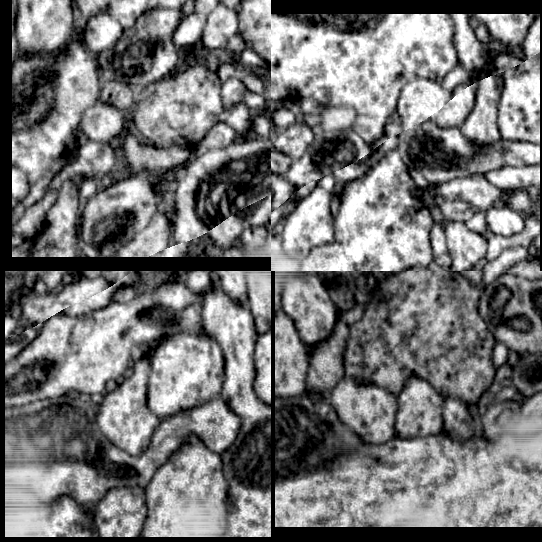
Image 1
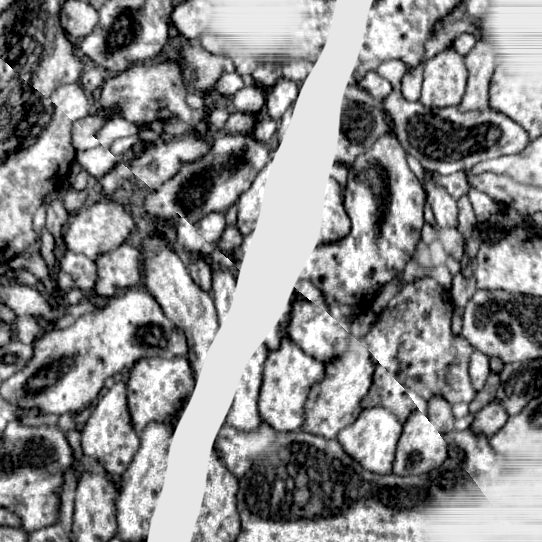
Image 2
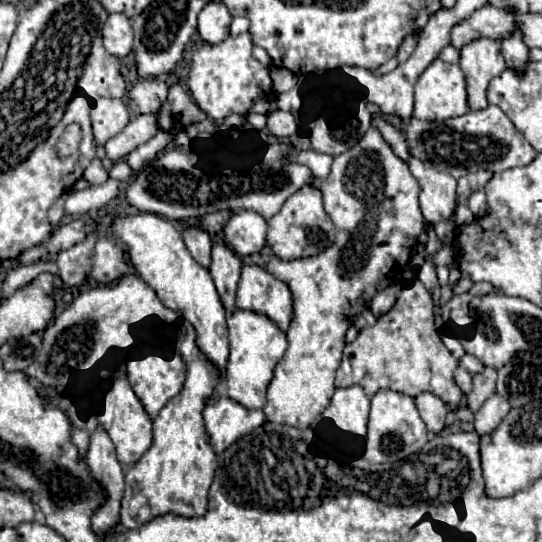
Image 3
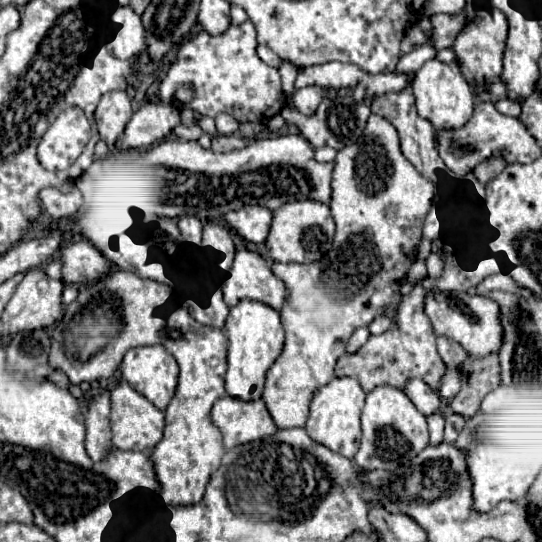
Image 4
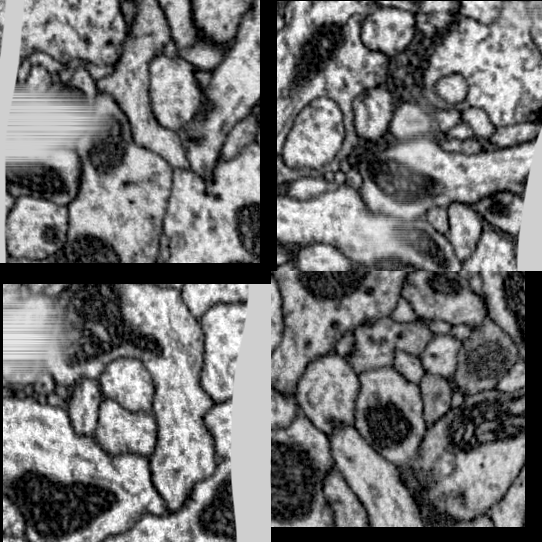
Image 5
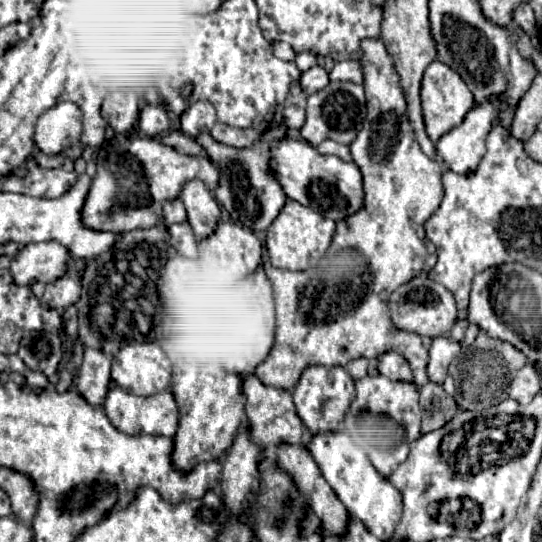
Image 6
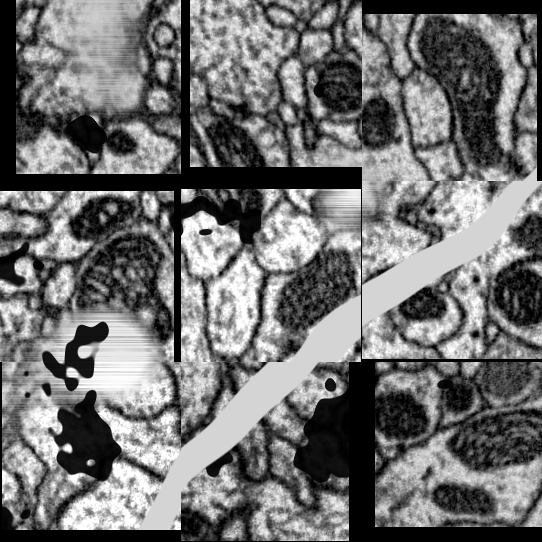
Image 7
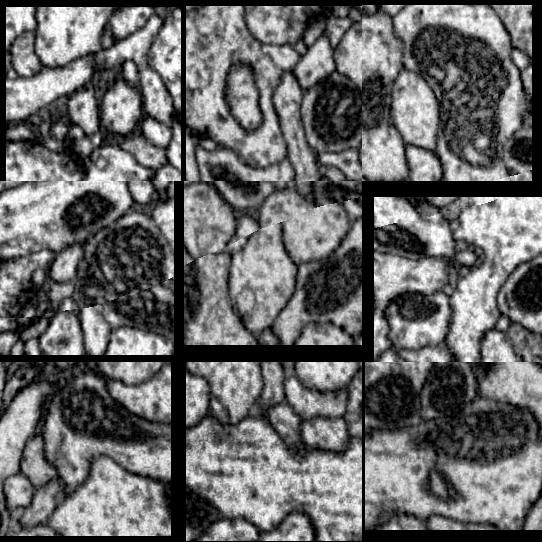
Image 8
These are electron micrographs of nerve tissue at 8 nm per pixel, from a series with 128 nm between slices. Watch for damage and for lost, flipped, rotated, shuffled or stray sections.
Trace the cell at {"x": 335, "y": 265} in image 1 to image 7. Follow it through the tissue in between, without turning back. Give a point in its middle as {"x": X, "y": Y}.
{"x": 319, "y": 308}

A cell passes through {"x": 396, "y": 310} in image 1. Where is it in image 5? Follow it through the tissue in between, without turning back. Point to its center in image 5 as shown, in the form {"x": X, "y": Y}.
{"x": 375, "y": 344}

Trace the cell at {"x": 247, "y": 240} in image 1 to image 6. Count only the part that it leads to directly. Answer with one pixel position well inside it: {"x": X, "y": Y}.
{"x": 249, "y": 192}

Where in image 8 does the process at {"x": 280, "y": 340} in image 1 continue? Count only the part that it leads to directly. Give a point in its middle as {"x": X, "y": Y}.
{"x": 262, "y": 280}

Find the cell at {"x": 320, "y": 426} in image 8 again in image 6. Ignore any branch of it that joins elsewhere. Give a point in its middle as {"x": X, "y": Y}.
{"x": 369, "y": 497}

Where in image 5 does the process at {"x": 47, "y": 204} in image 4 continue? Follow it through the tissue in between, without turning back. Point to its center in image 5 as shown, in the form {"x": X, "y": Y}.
{"x": 304, "y": 190}

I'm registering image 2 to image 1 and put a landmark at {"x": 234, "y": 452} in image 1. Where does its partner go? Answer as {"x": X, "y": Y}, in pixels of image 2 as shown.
{"x": 244, "y": 481}

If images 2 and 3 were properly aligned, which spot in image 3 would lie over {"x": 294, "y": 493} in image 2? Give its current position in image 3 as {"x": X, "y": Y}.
{"x": 271, "y": 478}

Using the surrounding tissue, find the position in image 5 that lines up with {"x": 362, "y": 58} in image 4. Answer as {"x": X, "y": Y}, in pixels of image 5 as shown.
{"x": 87, "y": 50}

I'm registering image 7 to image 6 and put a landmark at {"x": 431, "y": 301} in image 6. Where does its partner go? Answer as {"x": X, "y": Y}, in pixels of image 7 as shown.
{"x": 445, "y": 312}

